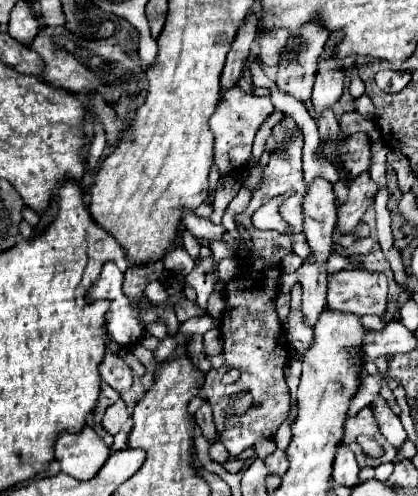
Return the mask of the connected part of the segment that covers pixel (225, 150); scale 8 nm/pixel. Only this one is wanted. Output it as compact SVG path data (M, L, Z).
M238 86L228 90L220 100L216 112L210 118L210 130L214 134L214 166L220 176L240 176L248 162L252 160L252 140L260 124L268 114L274 112L274 106L268 96L254 96L242 92Z

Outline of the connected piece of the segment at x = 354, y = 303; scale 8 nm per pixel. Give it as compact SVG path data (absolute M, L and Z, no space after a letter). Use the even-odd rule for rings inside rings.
M340 270L328 274L326 304L330 310L346 314L386 314L386 276L368 270Z

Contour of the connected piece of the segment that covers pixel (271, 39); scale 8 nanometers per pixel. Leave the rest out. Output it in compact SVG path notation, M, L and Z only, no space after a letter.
M280 30L274 36L262 34L258 38L258 44L260 44L260 56L258 58L260 58L260 62L264 62L268 66L276 66L278 60L280 60L280 50L286 44L286 38L288 38L286 30Z

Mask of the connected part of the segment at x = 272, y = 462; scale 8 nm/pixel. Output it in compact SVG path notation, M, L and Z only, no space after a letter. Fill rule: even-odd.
M276 450L272 456L268 456L264 460L264 464L272 476L282 476L288 468L288 460L286 460L286 454L282 450Z

